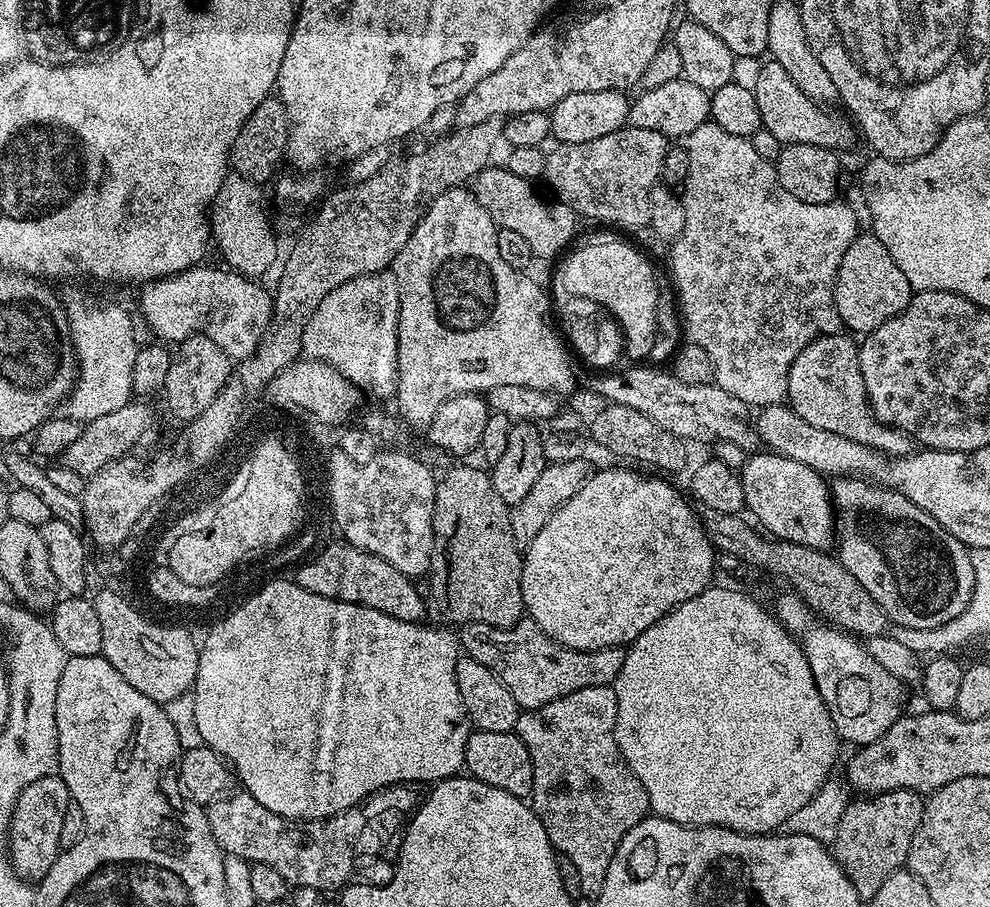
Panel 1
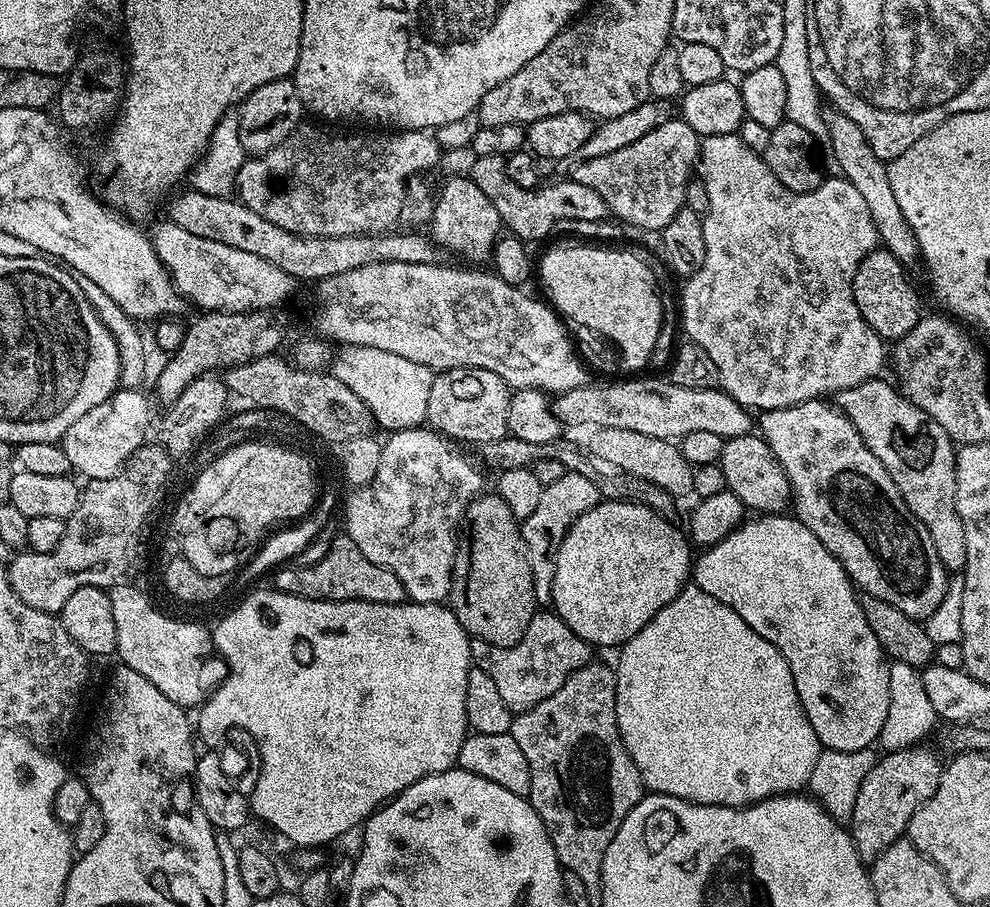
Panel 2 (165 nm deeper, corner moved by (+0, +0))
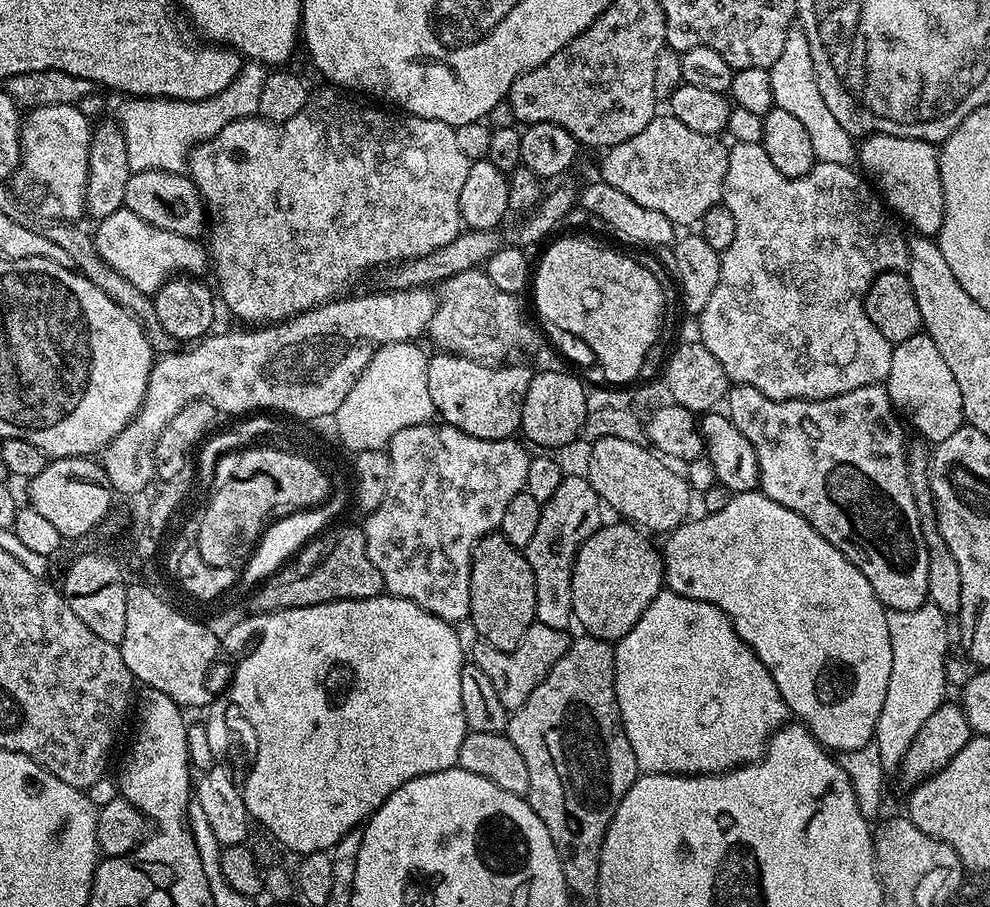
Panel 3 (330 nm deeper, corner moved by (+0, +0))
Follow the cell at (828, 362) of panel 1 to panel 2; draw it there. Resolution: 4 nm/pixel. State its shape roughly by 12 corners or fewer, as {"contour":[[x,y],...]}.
{"contour":[[895,383],[837,392],[949,574],[966,566],[956,448]]}

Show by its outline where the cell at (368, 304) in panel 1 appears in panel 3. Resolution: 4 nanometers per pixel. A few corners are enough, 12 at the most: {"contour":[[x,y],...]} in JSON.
{"contour":[[383,344],[334,417],[351,449],[427,424],[428,361]]}

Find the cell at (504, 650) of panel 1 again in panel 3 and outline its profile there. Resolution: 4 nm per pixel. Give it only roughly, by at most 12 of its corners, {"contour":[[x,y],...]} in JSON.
{"contour":[[534,623],[514,650],[486,643],[470,660],[502,706],[534,694],[570,643],[565,630]]}

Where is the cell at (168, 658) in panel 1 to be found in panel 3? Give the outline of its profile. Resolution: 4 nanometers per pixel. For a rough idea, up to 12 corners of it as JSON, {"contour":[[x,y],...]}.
{"contour":[[131,590],[118,645],[139,683],[207,709],[218,636]]}

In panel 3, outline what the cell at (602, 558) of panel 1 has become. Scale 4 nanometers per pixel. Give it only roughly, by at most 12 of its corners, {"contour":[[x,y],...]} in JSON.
{"contour":[[605,523],[572,567],[572,614],[620,641],[665,587],[659,547]]}

